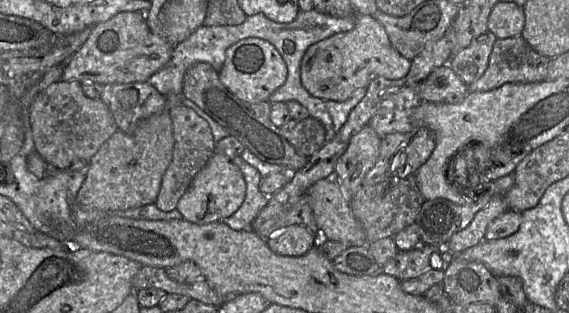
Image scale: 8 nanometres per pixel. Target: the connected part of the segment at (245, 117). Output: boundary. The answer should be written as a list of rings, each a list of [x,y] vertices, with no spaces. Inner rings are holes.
[[[197,62],[187,69],[181,95],[197,105],[228,135],[237,138],[244,149],[249,150],[259,160],[279,165],[287,173],[298,171],[306,165],[308,158],[298,154],[282,136],[279,128],[271,122],[271,104],[268,101],[250,103],[237,98],[220,82],[218,72],[209,63]]]

